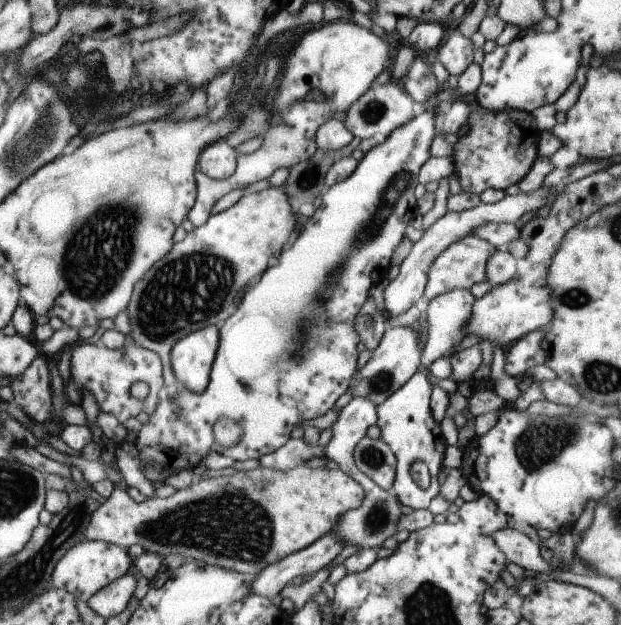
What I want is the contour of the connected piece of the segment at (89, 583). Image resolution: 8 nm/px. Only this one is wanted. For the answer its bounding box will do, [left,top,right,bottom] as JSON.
[51,541,132,602]

